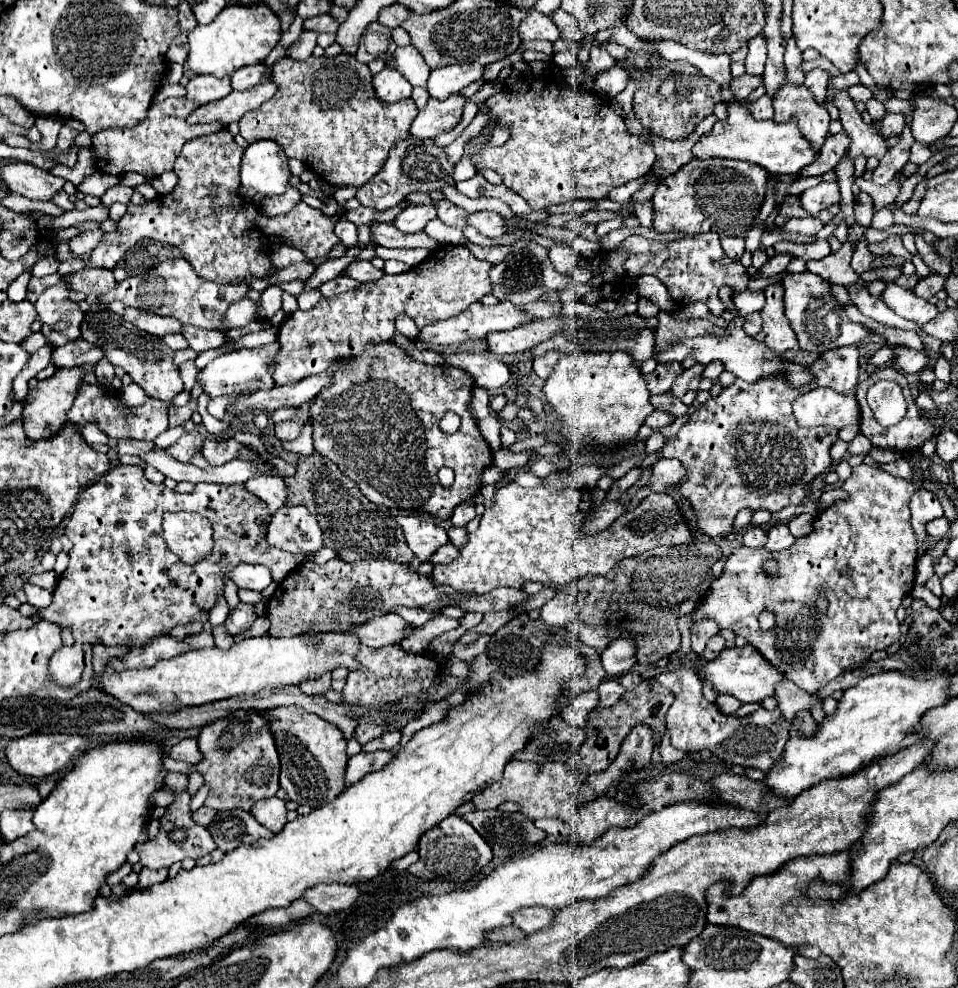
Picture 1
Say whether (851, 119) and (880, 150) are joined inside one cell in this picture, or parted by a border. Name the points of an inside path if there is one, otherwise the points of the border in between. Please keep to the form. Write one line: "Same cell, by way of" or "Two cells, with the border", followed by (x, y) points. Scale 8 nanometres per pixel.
Same cell, by way of (860, 140)

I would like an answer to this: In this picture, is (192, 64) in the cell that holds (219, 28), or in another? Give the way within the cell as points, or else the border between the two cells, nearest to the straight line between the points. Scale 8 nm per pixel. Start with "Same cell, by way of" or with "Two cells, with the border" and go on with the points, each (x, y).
Same cell, by way of (205, 45)

